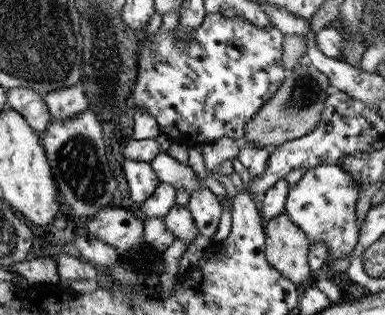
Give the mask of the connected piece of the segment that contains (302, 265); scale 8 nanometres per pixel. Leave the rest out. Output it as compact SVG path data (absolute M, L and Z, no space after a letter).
M286 211L264 221L265 251L263 252L272 269L295 285L308 279L310 267L307 254L310 243L303 231L294 225Z

